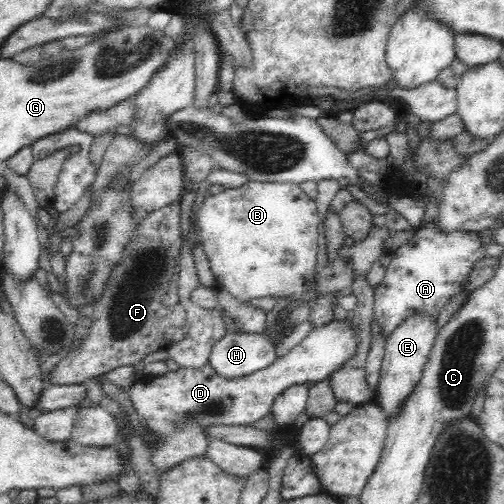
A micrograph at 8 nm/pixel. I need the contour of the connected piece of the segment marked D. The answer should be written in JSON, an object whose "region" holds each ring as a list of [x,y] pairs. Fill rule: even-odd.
{"region":[[[350,316],[330,319],[285,356],[276,359],[270,366],[242,378],[220,378],[209,364],[202,368],[180,368],[160,376],[145,374],[129,386],[129,395],[134,409],[148,429],[156,444],[148,444],[153,450],[153,463],[160,475],[177,462],[204,455],[208,436],[203,430],[208,425],[244,426],[272,412],[274,400],[293,384],[320,382],[329,379],[334,371],[348,364],[358,350],[359,330]]]}

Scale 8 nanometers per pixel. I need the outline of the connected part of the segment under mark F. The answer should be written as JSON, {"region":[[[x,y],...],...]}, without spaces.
{"region":[[[180,201],[174,202],[173,204],[164,206],[159,210],[147,213],[145,218],[140,220],[140,224],[134,228],[130,240],[126,242],[126,246],[122,249],[122,258],[116,266],[112,266],[110,270],[110,276],[106,279],[102,292],[98,295],[95,300],[95,306],[93,308],[93,314],[91,315],[93,321],[92,326],[89,327],[88,335],[81,341],[82,344],[75,346],[63,359],[61,359],[53,368],[48,372],[47,378],[45,379],[45,386],[64,386],[69,384],[80,384],[86,383],[89,379],[94,378],[98,375],[104,375],[116,367],[121,366],[132,366],[139,360],[142,360],[147,354],[152,352],[158,352],[158,350],[167,350],[168,347],[173,346],[186,338],[189,332],[188,320],[186,319],[185,307],[180,303],[178,294],[178,280],[181,272],[181,255],[180,246],[182,244],[181,229],[180,229]]]}

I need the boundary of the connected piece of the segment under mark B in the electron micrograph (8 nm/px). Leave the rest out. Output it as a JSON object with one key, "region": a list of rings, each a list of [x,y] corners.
{"region":[[[250,179],[244,186],[228,188],[221,194],[206,195],[198,210],[197,231],[200,245],[210,262],[217,287],[241,301],[262,297],[295,296],[290,302],[297,305],[308,294],[317,260],[318,235],[322,223],[316,202],[298,184],[289,182],[260,182]]]}

